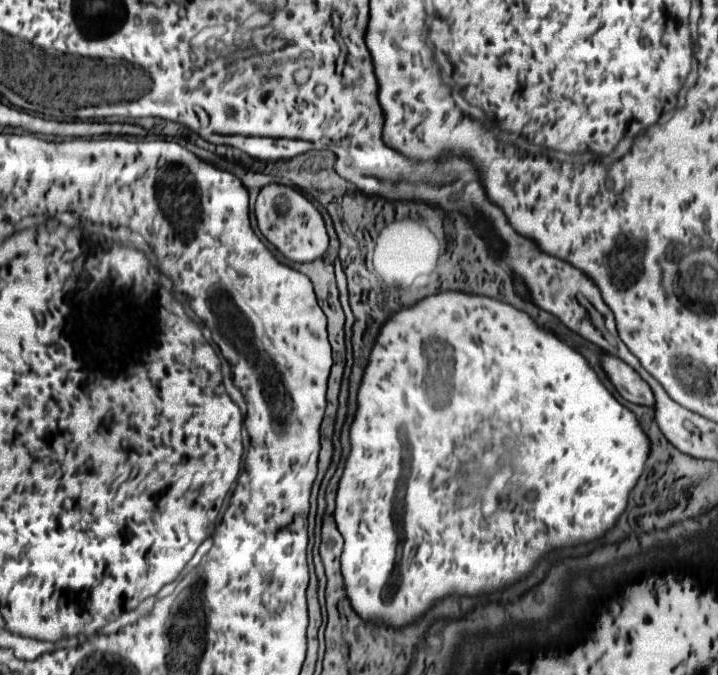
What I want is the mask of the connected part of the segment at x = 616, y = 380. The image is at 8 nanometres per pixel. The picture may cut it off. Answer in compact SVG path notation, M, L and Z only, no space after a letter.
M601 354L601 368L615 386L615 390L629 402L641 406L653 406L653 392L647 382L621 358L611 354Z

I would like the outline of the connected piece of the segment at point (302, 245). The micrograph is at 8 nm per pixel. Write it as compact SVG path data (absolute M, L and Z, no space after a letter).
M267 184L261 188L255 202L255 216L261 234L289 260L313 262L327 250L327 230L319 210L293 186Z

